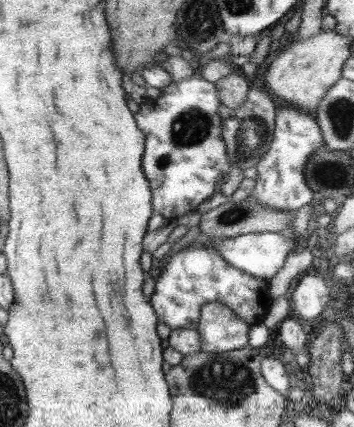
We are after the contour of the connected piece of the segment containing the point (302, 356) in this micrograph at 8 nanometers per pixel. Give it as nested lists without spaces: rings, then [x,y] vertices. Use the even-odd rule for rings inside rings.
[[[285,317],[275,327],[278,340],[282,342],[283,348],[293,351],[295,367],[306,367],[309,363],[309,346],[307,343],[310,335],[303,333],[301,323],[302,321],[299,319]]]

